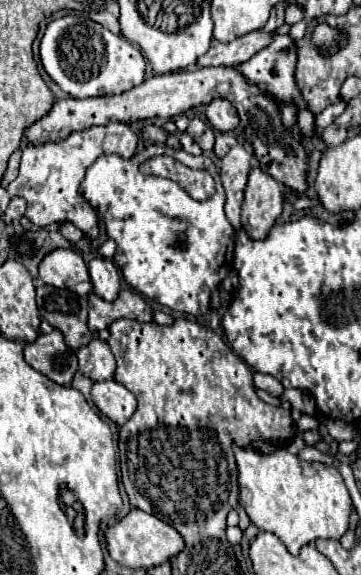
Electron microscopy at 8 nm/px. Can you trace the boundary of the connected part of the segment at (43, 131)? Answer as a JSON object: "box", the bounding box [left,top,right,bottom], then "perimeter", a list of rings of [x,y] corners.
{"box":[25,67,309,195],"perimeter":[[[203,67],[193,71],[177,71],[167,75],[155,75],[145,79],[139,87],[133,87],[121,95],[113,97],[89,97],[89,99],[61,99],[53,105],[53,109],[33,123],[25,137],[33,145],[41,145],[45,141],[59,141],[69,137],[73,131],[83,131],[93,125],[107,125],[109,121],[141,121],[141,119],[171,119],[185,113],[189,107],[209,105],[211,97],[223,97],[231,101],[237,111],[241,125],[245,129],[245,137],[251,143],[259,167],[275,177],[275,181],[283,183],[291,193],[303,195],[307,191],[307,169],[309,169],[309,151],[303,147],[301,141],[293,137],[293,133],[281,121],[279,103],[269,95],[263,93],[255,83],[249,83],[235,67]]]}

